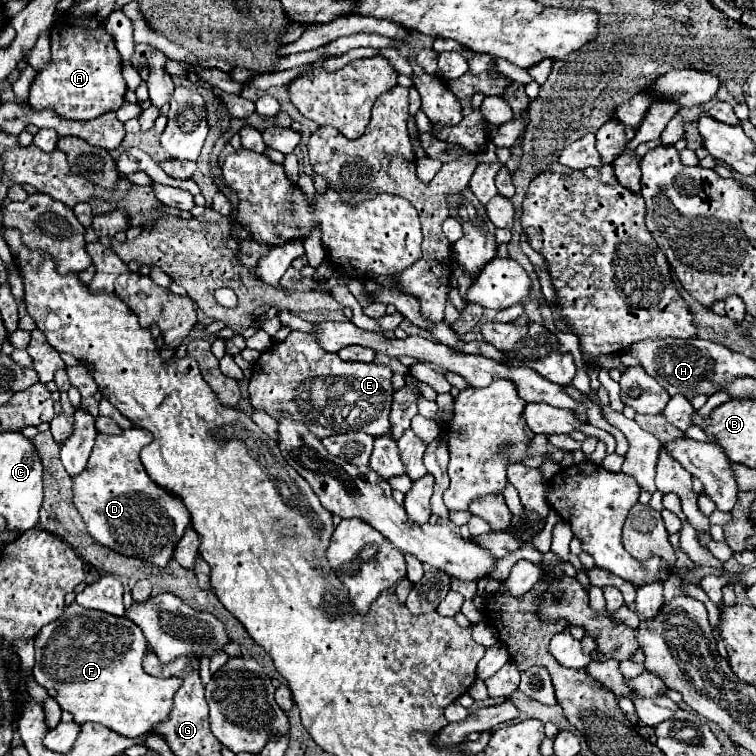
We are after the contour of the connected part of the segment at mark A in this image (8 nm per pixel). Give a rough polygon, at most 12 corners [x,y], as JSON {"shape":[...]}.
{"shape":[[95,17],[51,27],[29,105],[89,121],[117,111],[121,55]]}

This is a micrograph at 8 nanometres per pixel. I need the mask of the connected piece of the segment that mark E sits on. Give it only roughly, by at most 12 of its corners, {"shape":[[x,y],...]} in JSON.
{"shape":[[291,331],[255,361],[255,409],[319,439],[389,433],[387,365]]}

